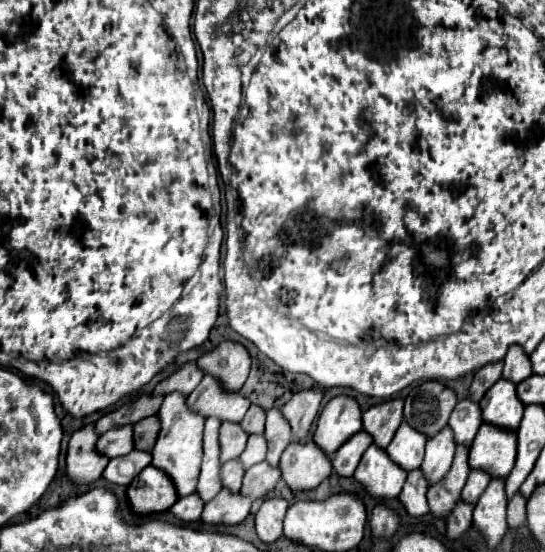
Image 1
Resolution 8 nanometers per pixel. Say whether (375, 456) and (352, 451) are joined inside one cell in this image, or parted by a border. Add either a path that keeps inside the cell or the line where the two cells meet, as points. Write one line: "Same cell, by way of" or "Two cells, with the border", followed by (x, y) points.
Two cells, with the border (354, 476), (354, 471), (356, 470), (356, 467), (358, 467), (362, 455), (366, 452), (366, 449), (368, 449), (368, 447), (372, 445), (373, 442)

